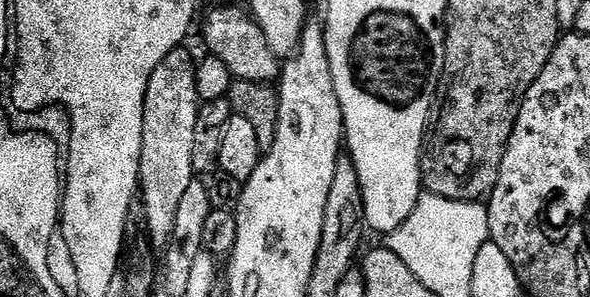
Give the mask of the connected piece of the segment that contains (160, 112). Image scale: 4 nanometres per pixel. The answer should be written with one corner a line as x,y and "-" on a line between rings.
184,46
176,47
151,73
143,109
143,153
139,198
145,207
147,235
152,246
164,249
169,246
175,231
175,215
183,193
195,180
191,156
195,150
195,117
199,100
195,89
197,63

